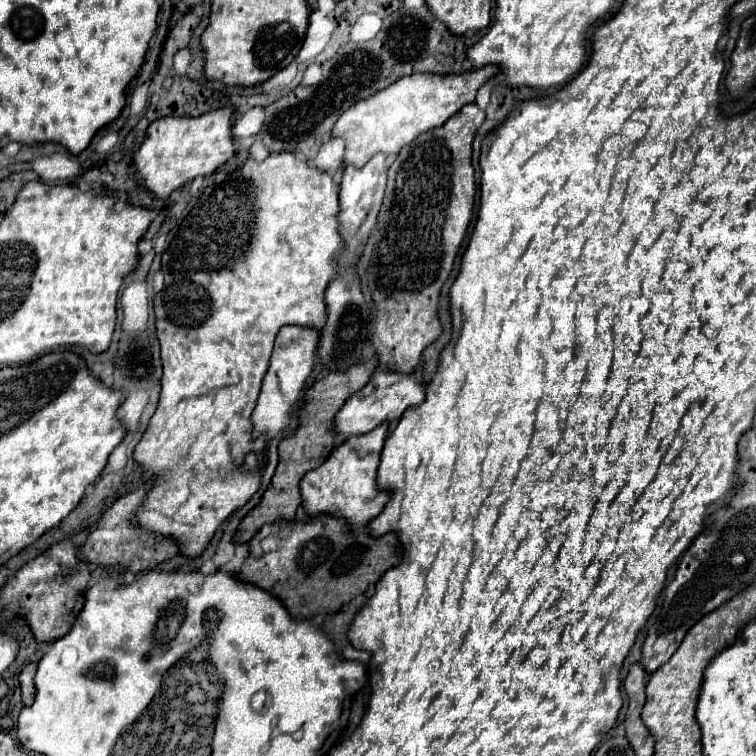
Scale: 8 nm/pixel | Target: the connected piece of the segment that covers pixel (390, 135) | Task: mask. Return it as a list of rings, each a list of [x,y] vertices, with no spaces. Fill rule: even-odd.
[[[492,64],[466,74],[448,76],[416,72],[396,80],[366,100],[360,100],[360,104],[348,108],[348,112],[344,112],[332,128],[332,136],[346,142],[342,164],[362,168],[376,152],[384,156],[396,156],[406,144],[416,140],[416,136],[444,126],[452,116],[456,116],[456,112],[460,112],[462,106],[474,102],[480,86],[484,86],[496,72],[498,68]]]

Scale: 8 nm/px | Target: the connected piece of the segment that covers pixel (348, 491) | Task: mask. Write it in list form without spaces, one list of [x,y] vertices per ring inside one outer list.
[[[382,424],[380,428],[364,436],[352,436],[344,440],[340,446],[336,446],[322,466],[318,466],[312,472],[306,472],[304,480],[300,482],[302,506],[306,514],[344,516],[344,520],[348,520],[352,528],[364,528],[372,518],[376,518],[382,512],[384,504],[388,502],[388,494],[378,492],[376,486],[376,470],[380,464],[380,452],[386,434],[388,434],[388,424]]]

